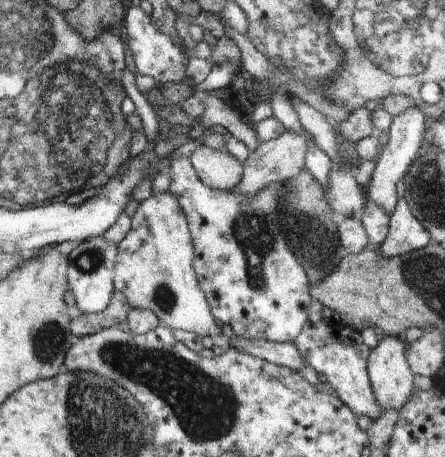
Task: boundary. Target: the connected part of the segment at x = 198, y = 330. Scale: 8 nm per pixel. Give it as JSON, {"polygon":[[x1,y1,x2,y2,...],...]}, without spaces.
{"polygon":[[170,191,139,203,132,214,132,228,118,243,114,288,126,296,130,306,150,310,171,330,181,328,203,337,220,335,221,328,194,272,193,242,182,208]]}

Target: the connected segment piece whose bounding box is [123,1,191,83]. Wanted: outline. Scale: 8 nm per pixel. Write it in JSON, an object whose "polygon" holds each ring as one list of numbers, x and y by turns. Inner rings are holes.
{"polygon":[[137,1,124,14,123,30,128,48,132,50,138,75,150,76,156,83,186,82,187,64,191,56,188,49,187,51,182,50,182,43,176,44,170,36,166,36,162,30,158,30,150,20,150,13,142,10]]}

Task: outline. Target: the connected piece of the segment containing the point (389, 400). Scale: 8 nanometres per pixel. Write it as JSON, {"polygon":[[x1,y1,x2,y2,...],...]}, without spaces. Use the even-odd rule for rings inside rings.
{"polygon":[[383,336,376,348,373,348,368,355,368,376,376,402,382,413,388,410,398,410,408,400,414,388,414,374,408,366,407,347,402,337]]}

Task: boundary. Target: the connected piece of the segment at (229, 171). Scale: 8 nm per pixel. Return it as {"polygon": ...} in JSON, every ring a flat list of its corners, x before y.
{"polygon":[[201,145,190,154,190,162,202,184,214,190,228,190,242,180,242,163,231,153]]}

